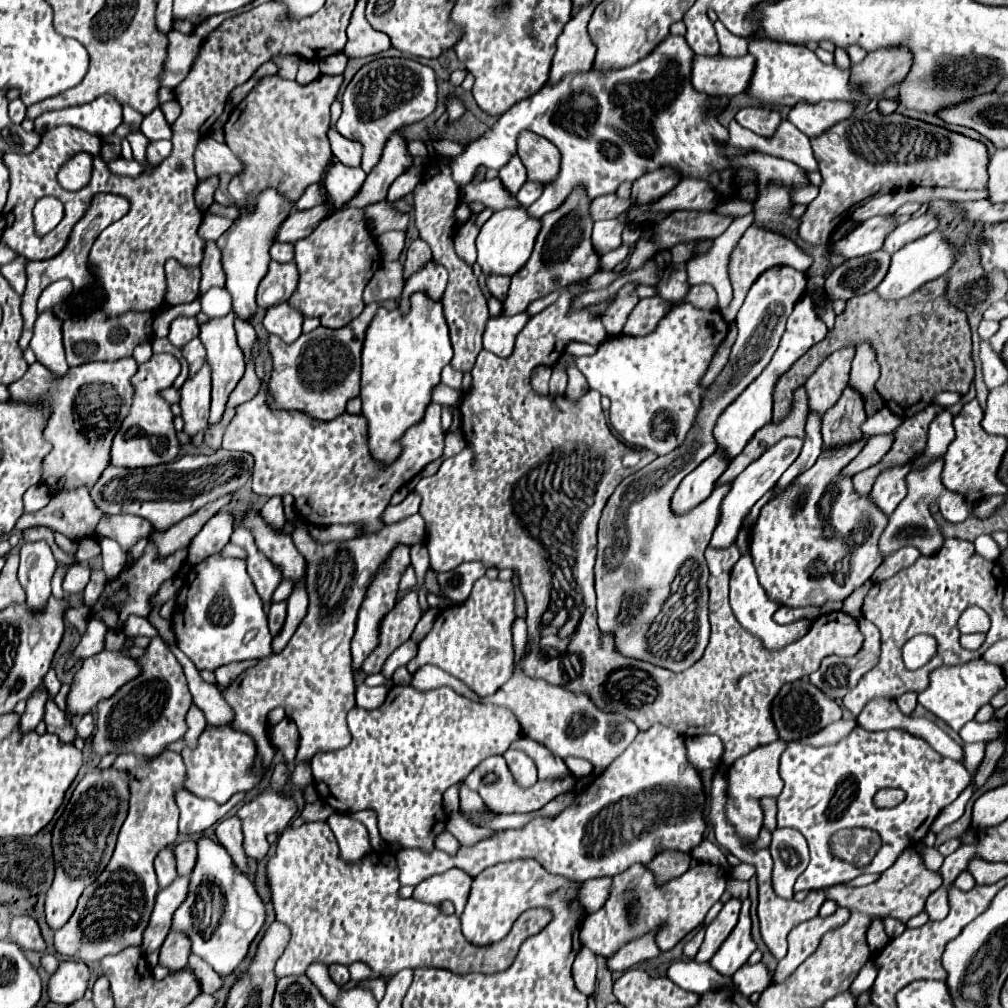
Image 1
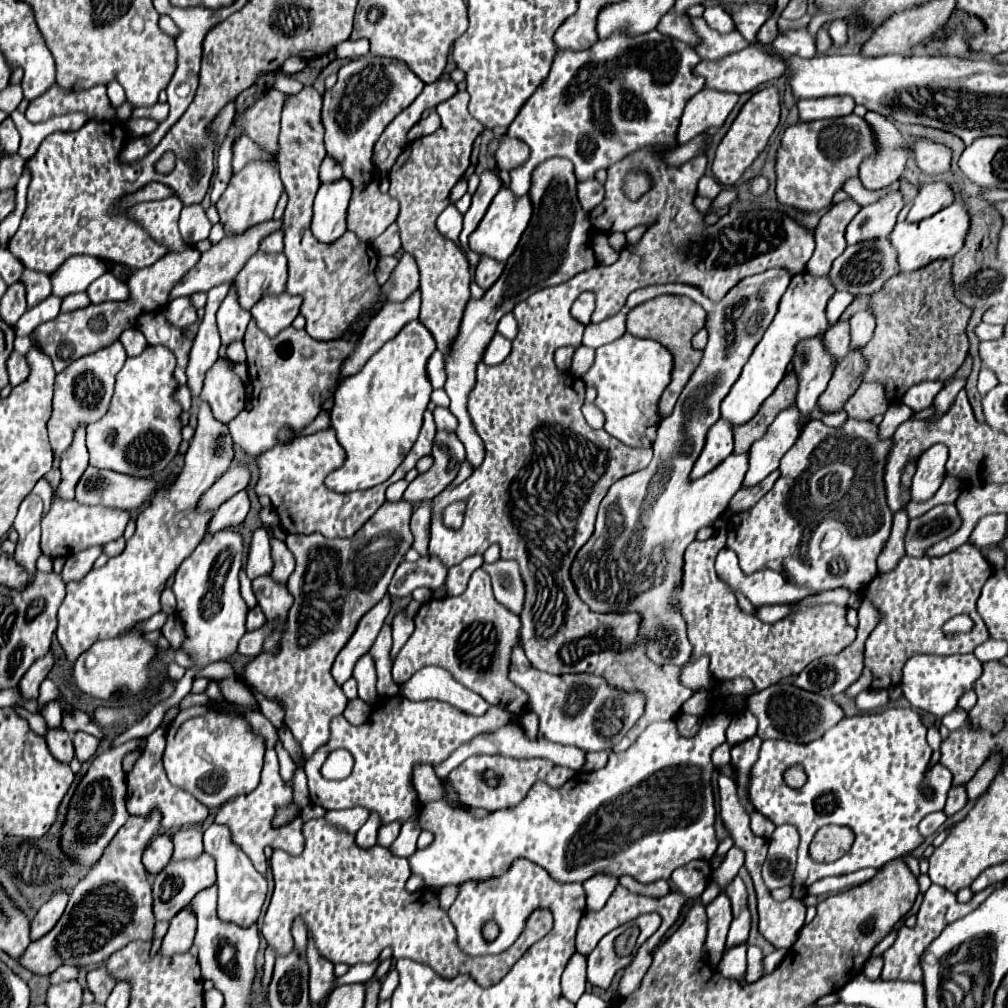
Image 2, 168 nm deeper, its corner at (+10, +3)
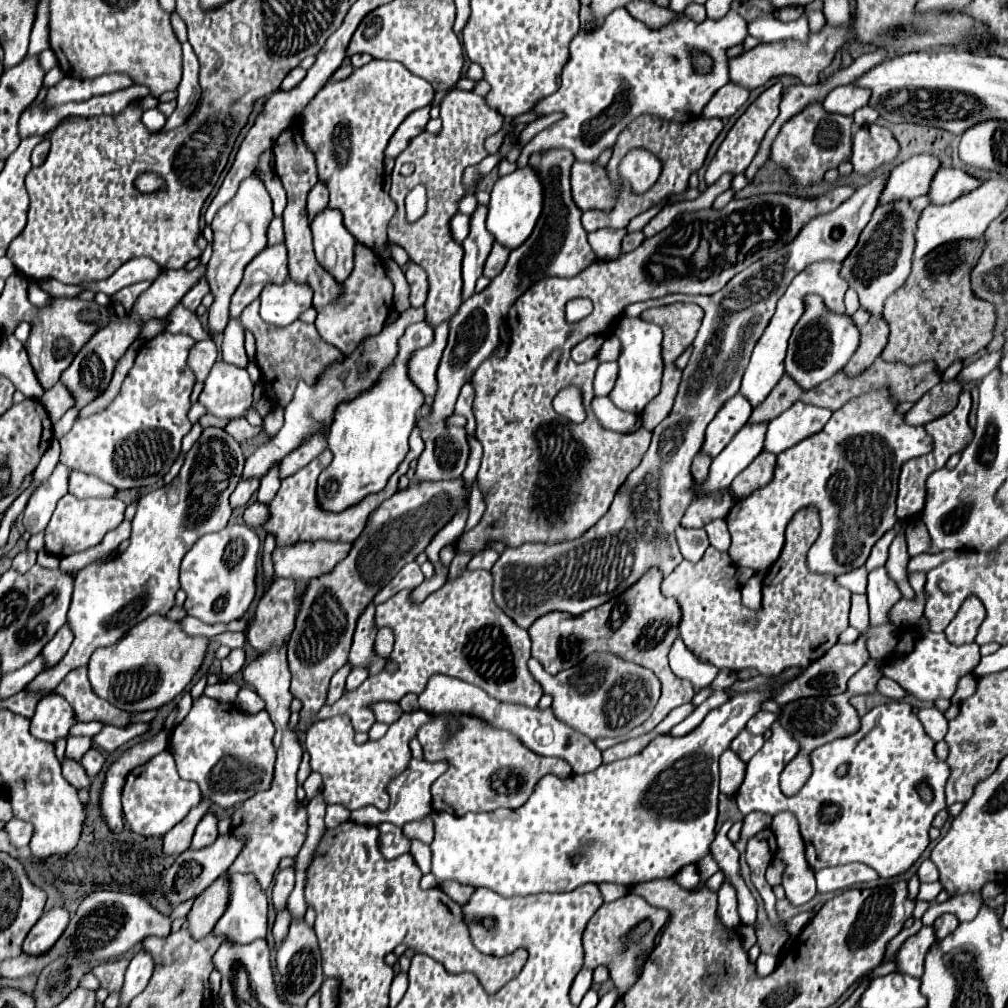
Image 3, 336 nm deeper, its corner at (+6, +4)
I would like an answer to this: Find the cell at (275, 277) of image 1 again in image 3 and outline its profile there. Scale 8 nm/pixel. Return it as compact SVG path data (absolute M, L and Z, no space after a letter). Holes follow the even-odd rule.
M286 245L266 247L260 255L252 259L252 263L244 271L244 279L238 285L232 303L230 303L230 319L238 319L244 307L252 303L264 285L284 283L288 279L288 257Z

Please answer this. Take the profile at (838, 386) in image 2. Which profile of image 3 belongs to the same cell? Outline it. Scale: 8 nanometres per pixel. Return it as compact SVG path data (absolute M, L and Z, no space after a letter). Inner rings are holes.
M882 315L870 317L870 321L860 329L862 337L860 337L860 345L856 349L856 353L852 355L852 359L846 363L844 371L848 375L858 375L862 373L866 367L870 367L870 363L874 363L874 359L882 353L886 341L888 341L888 323Z

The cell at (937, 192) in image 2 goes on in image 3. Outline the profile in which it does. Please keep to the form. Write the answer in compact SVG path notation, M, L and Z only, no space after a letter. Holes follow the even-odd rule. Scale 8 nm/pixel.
M938 169L934 181L932 181L932 189L930 189L930 197L934 205L944 205L950 203L954 199L958 199L964 193L970 193L972 189L980 187L982 181L968 175L962 169Z

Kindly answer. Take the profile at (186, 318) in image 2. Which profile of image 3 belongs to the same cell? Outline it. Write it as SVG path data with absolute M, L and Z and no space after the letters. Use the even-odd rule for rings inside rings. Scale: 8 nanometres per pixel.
M202 277L202 281L198 281L198 283L182 297L182 305L184 305L186 309L194 311L194 309L200 305L202 297L204 297L208 291L210 291L210 287L208 287L208 283L206 283L206 277Z

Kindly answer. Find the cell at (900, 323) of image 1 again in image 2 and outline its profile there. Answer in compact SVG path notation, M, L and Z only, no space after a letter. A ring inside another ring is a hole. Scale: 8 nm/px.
M936 260L916 272L892 276L878 292L870 296L854 296L852 304L840 316L840 320L850 320L850 316L860 310L874 314L874 338L862 352L868 364L864 382L880 382L890 406L900 404L906 390L918 382L950 382L968 354L966 322L972 312L956 300L950 268L950 260Z

